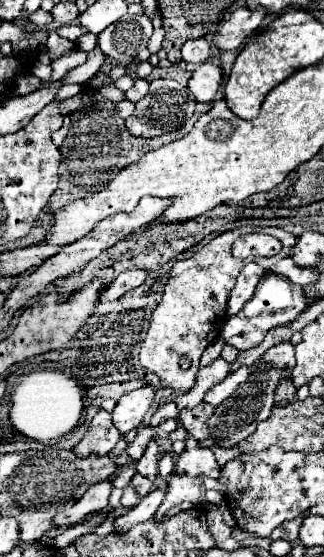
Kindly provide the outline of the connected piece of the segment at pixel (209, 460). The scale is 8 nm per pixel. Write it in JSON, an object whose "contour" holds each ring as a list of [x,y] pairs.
{"contour":[[[189,436],[185,440],[185,452],[181,454],[179,462],[175,462],[175,474],[219,478],[221,476],[221,468],[215,462],[213,452],[209,448],[199,446],[199,442],[193,436]]]}

